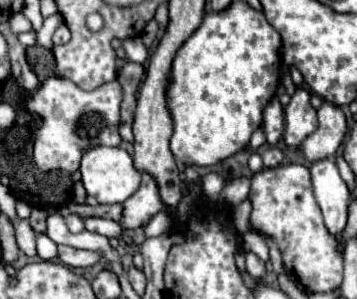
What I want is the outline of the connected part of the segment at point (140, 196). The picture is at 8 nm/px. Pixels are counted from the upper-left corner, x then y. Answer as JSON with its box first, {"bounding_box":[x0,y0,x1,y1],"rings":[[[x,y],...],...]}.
{"bounding_box":[121,171,163,229],"rings":[[[143,171],[141,187],[123,203],[123,207],[125,207],[121,219],[123,229],[143,227],[155,213],[163,211],[163,201],[159,197],[159,187],[153,175]]]}

